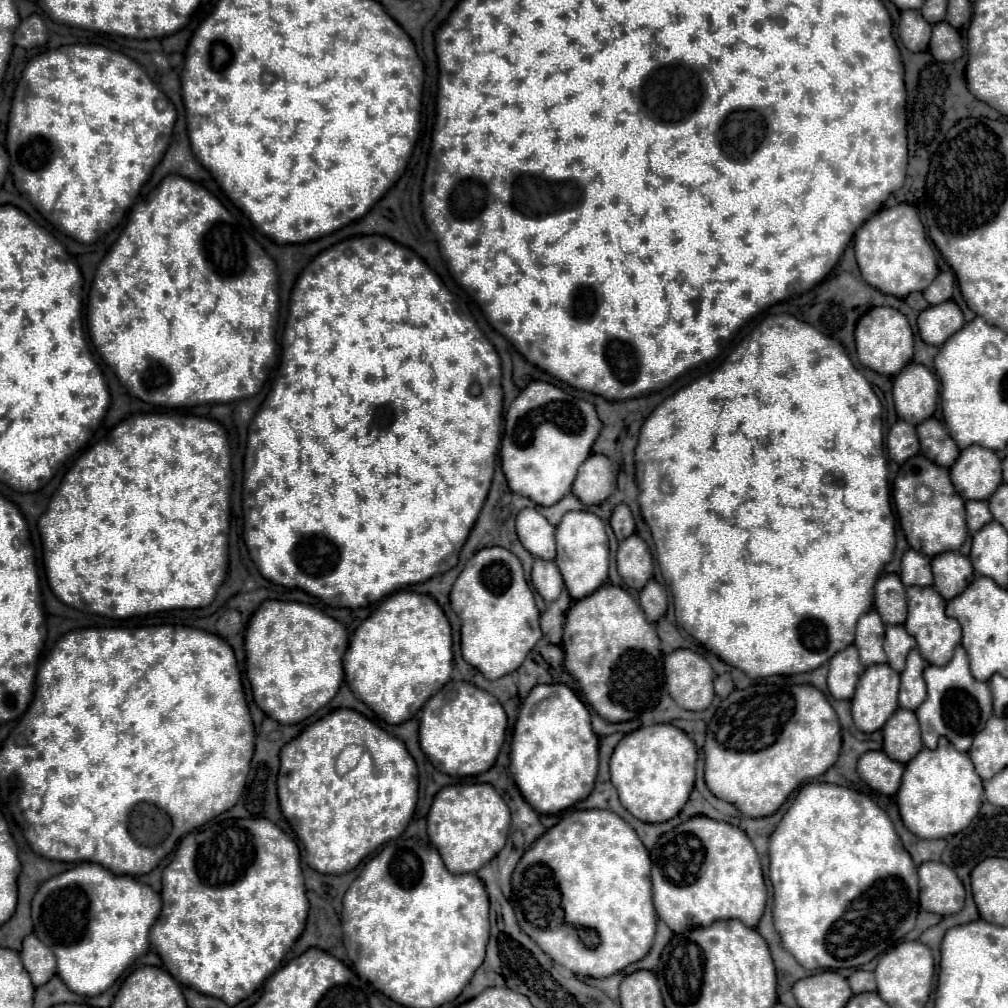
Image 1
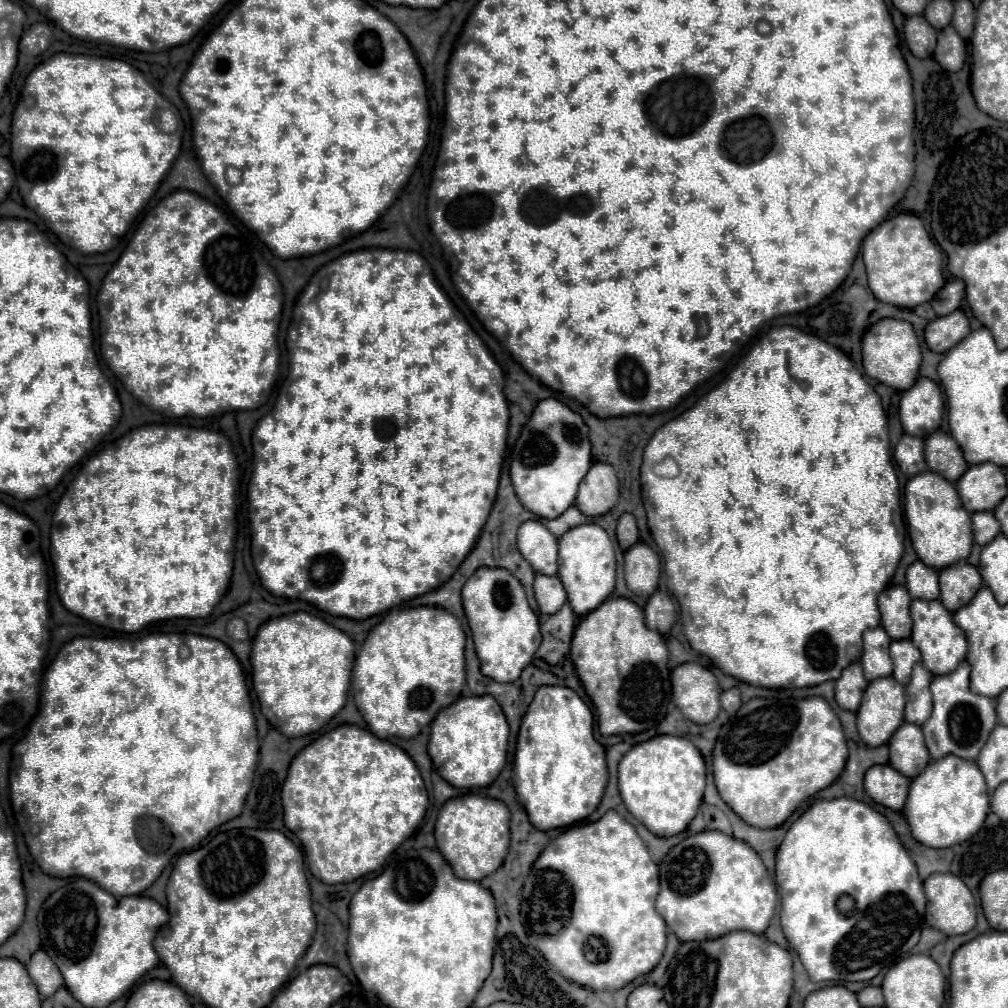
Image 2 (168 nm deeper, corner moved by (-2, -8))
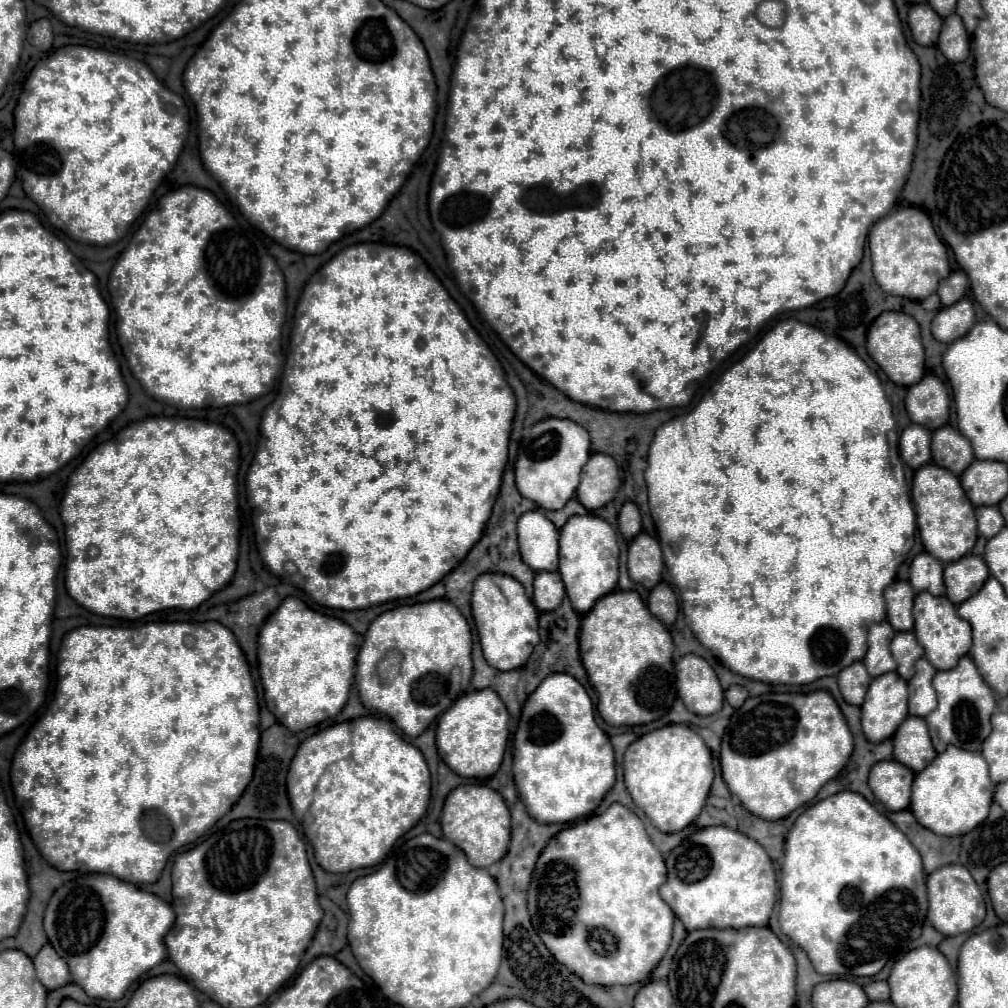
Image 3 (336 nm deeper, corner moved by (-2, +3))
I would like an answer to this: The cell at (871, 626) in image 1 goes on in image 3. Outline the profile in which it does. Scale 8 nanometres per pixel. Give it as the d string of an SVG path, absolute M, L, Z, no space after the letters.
M888 621L874 623L868 629L868 651L866 657L862 659L870 677L878 677L888 671L896 671L896 661L890 655L890 641L894 637L892 625Z

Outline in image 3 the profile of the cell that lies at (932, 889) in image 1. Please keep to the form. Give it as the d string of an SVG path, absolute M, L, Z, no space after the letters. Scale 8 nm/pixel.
M944 865L936 871L932 871L928 875L928 921L942 933L942 935L960 935L964 931L970 931L974 927L978 927L984 917L986 917L986 903L982 897L980 887L976 885L976 881L972 879L972 875L968 873L968 869L964 869L964 865Z

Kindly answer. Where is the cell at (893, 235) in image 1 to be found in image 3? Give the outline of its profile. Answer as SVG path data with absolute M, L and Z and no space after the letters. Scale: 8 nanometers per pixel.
M902 207L876 221L870 229L868 245L874 279L890 295L922 301L936 291L940 279L950 275L948 249L938 239L928 215L918 207Z

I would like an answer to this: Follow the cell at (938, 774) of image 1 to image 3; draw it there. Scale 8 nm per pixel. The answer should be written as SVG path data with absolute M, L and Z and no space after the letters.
M948 745L948 749L944 753L938 753L924 771L916 773L916 781L912 783L910 811L920 825L924 825L926 829L930 829L936 835L950 837L950 835L964 835L964 833L972 831L976 825L980 825L988 817L990 803L992 803L992 781L988 777L988 763L984 761L984 757L980 753L964 751L954 745Z

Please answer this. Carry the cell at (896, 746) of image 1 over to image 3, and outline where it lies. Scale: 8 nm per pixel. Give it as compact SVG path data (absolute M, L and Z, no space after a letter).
M906 717L900 729L896 729L892 741L894 759L902 765L908 765L908 769L914 773L920 773L936 757L928 735L928 725L922 717Z

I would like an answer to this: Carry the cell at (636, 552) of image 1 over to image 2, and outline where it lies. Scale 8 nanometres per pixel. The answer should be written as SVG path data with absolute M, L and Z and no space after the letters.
M644 542L634 544L624 556L624 576L628 588L642 596L650 598L656 592L660 580L660 558Z

